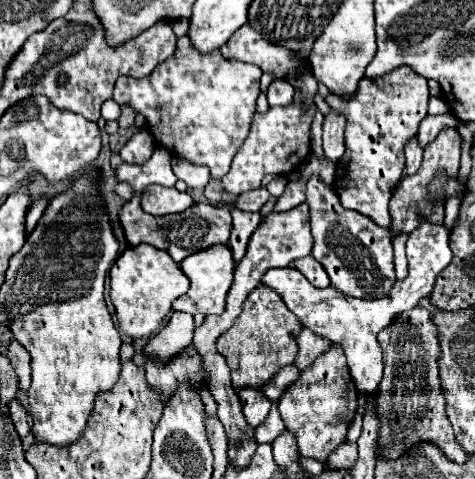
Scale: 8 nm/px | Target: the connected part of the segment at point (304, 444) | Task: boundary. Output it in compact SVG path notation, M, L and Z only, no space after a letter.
M332 346L326 354L318 356L310 368L300 372L300 378L280 396L278 410L286 428L296 436L302 456L326 462L328 456L346 442L350 420L356 414L356 398L358 390L352 382L346 356L338 346Z

